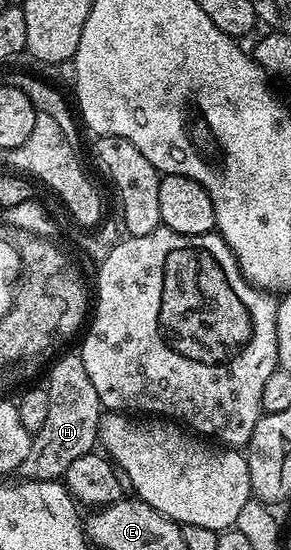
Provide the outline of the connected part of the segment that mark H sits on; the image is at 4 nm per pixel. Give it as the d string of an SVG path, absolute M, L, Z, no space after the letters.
M62 352L48 366L49 382L43 385L47 391L47 419L43 419L43 427L33 434L31 451L21 464L19 473L26 481L56 481L64 478L67 467L71 467L79 455L94 452L98 444L97 432L103 416L101 400L99 395L95 395L95 387L87 376L87 367L83 367L80 352L69 352Z

